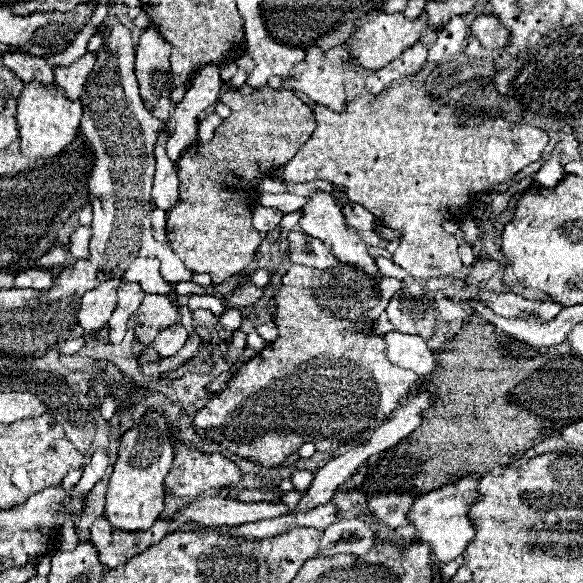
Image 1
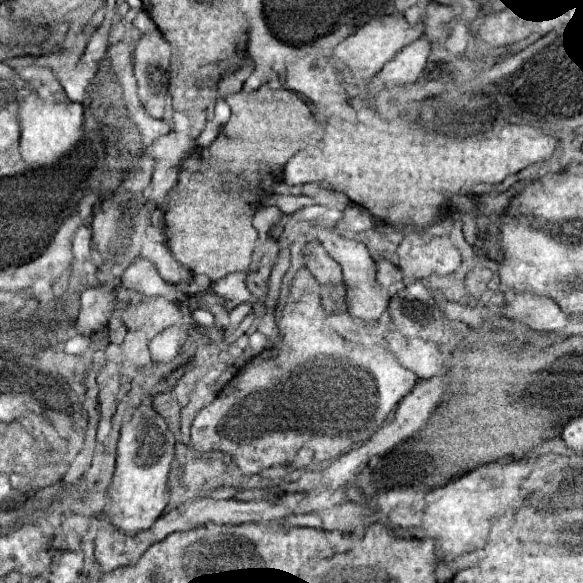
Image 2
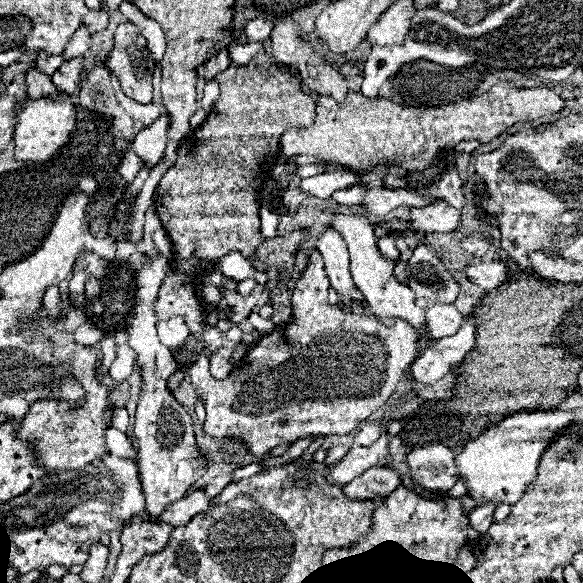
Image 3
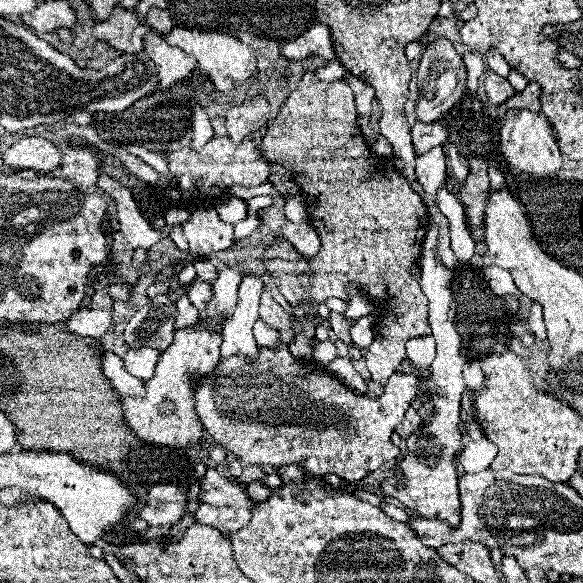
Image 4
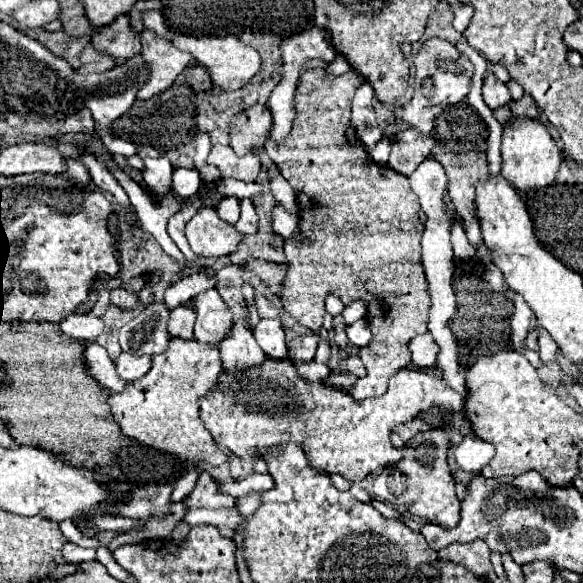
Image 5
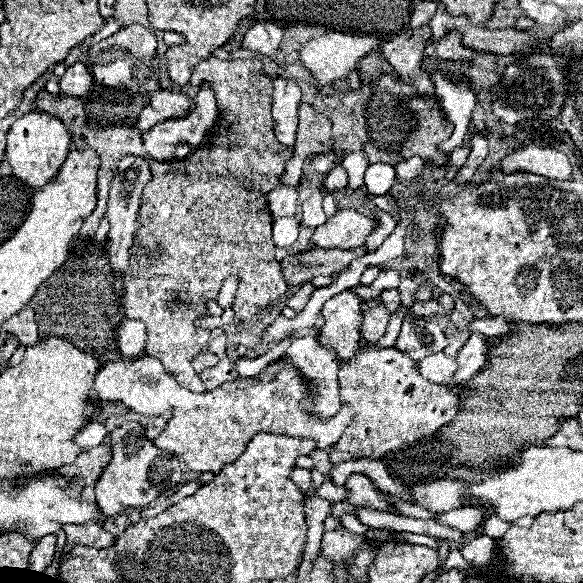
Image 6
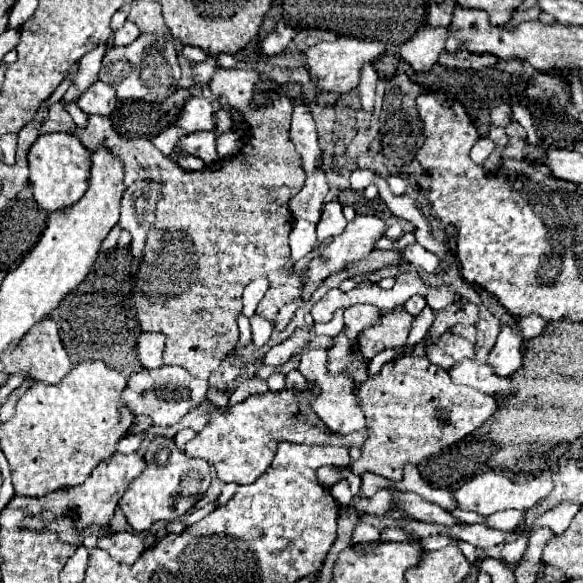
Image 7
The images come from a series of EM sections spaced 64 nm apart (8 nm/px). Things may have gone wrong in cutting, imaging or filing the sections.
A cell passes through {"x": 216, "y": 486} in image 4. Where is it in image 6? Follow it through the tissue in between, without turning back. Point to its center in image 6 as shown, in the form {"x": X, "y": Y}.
{"x": 360, "y": 491}

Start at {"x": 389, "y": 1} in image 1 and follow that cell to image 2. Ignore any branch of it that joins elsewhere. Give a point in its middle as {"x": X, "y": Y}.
{"x": 404, "y": 1}

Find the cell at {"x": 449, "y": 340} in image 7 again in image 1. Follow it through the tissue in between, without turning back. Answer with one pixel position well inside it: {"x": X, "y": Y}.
{"x": 410, "y": 310}

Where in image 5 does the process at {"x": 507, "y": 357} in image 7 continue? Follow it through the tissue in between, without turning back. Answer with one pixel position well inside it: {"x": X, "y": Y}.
{"x": 101, "y": 368}

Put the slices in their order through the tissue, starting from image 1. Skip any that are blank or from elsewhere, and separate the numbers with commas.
1, 2, 3, 4, 5, 6, 7

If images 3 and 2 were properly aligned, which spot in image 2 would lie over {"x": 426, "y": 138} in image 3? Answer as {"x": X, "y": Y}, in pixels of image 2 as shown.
{"x": 432, "y": 177}

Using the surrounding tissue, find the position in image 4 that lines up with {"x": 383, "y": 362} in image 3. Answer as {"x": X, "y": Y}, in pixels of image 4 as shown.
{"x": 211, "y": 397}

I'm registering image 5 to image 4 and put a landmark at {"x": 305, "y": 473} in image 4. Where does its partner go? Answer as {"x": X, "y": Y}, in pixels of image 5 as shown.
{"x": 305, "y": 473}

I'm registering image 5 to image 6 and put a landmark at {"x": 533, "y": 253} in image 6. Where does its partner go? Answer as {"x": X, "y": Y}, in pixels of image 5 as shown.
{"x": 28, "y": 252}

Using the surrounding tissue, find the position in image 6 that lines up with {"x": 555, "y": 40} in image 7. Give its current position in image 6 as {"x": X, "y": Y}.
{"x": 541, "y": 41}

